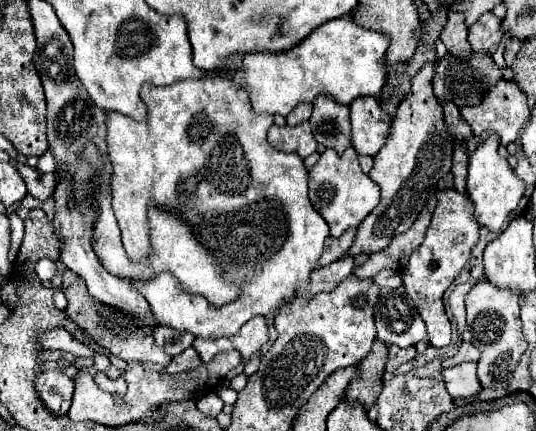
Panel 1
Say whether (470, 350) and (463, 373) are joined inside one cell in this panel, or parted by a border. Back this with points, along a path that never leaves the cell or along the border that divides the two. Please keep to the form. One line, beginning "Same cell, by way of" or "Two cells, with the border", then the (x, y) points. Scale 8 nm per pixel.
Two cells, with the border (443, 369), (453, 368), (454, 366), (457, 366), (458, 364), (463, 364), (464, 362), (477, 363)

